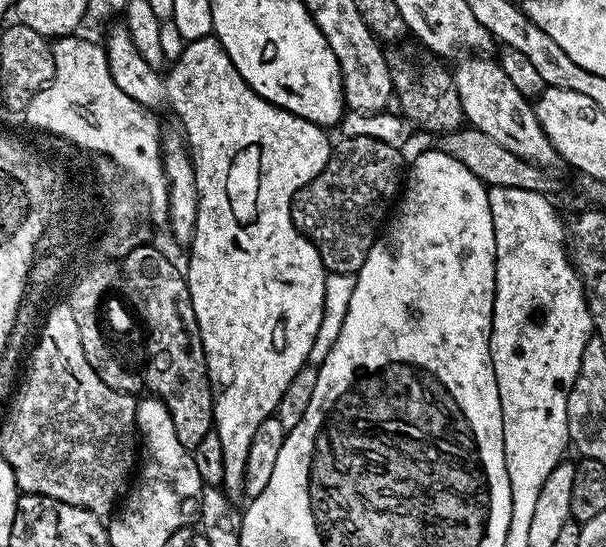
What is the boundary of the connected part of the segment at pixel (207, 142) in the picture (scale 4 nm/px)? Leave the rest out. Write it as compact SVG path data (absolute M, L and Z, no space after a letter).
M111 23L106 30L107 40L104 40L104 51L108 70L112 74L112 82L116 82L116 86L120 86L120 90L124 90L124 94L128 94L128 98L132 98L147 110L155 110L154 108L166 103L174 111L175 118L182 123L180 131L186 137L186 146L192 153L196 190L198 191L198 209L196 210L194 236L188 245L190 261L184 264L184 279L188 286L192 310L196 314L196 322L202 339L202 353L206 359L206 370L210 377L210 386L214 397L212 428L220 438L220 446L224 446L224 478L221 487L229 497L241 497L243 495L242 487L244 486L244 466L248 466L248 446L252 444L252 437L260 427L260 422L264 422L264 418L277 413L278 403L285 392L285 388L292 382L292 378L295 378L297 372L308 364L310 351L318 337L322 319L326 317L326 278L328 273L325 266L322 265L322 259L316 250L316 246L312 246L308 237L302 235L294 224L294 219L290 216L290 203L294 201L298 189L308 182L312 182L312 178L316 178L316 174L320 174L320 170L324 170L324 166L330 160L332 140L326 137L327 129L323 125L308 122L304 118L300 118L283 108L278 108L275 104L269 104L267 100L257 96L248 86L248 82L244 82L244 78L236 70L232 58L228 58L224 46L218 41L218 37L213 34L199 40L189 41L180 54L180 58L169 65L170 73L167 74L165 80L159 69L153 68L151 64L144 62L144 58L140 58L125 23Z

